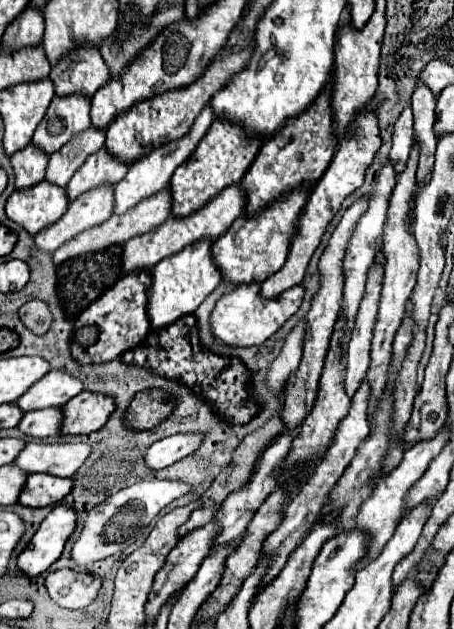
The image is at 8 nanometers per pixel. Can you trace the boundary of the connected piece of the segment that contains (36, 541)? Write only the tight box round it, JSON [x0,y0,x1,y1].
[17,504,77,576]

